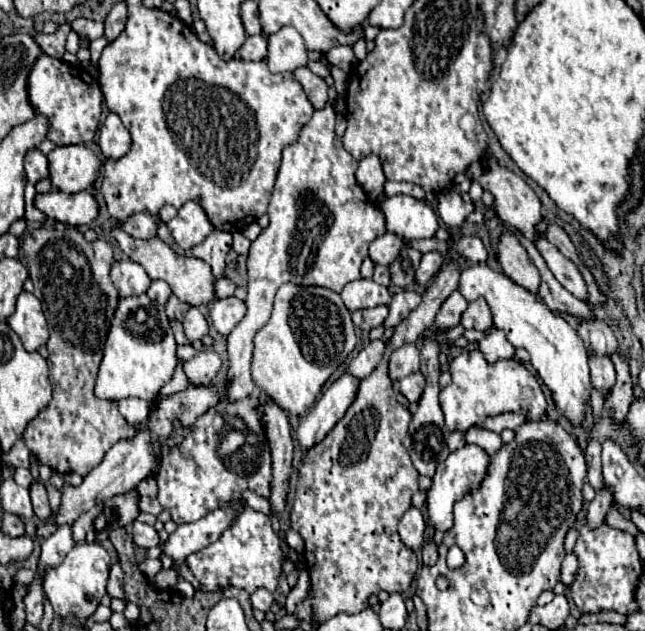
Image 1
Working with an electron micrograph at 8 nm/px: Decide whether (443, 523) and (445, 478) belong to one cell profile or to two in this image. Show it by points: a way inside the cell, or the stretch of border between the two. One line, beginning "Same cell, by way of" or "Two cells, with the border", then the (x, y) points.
Same cell, by way of (441, 501)

